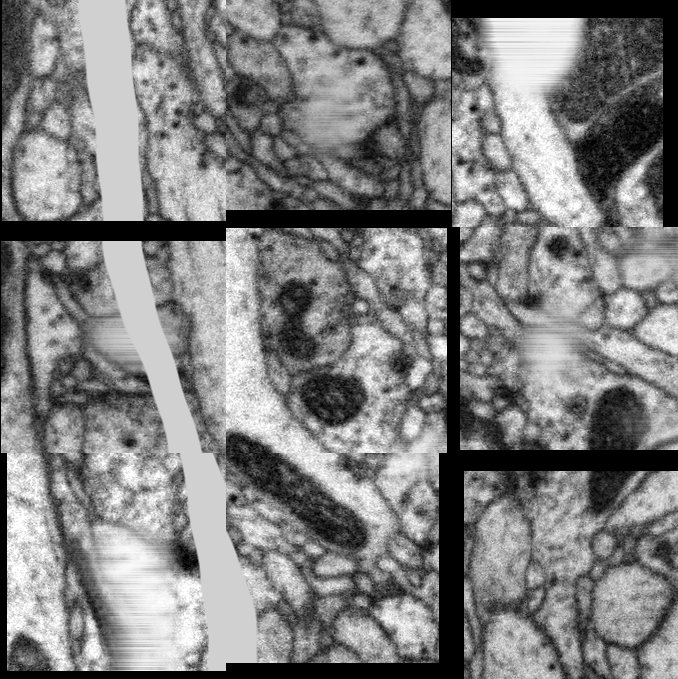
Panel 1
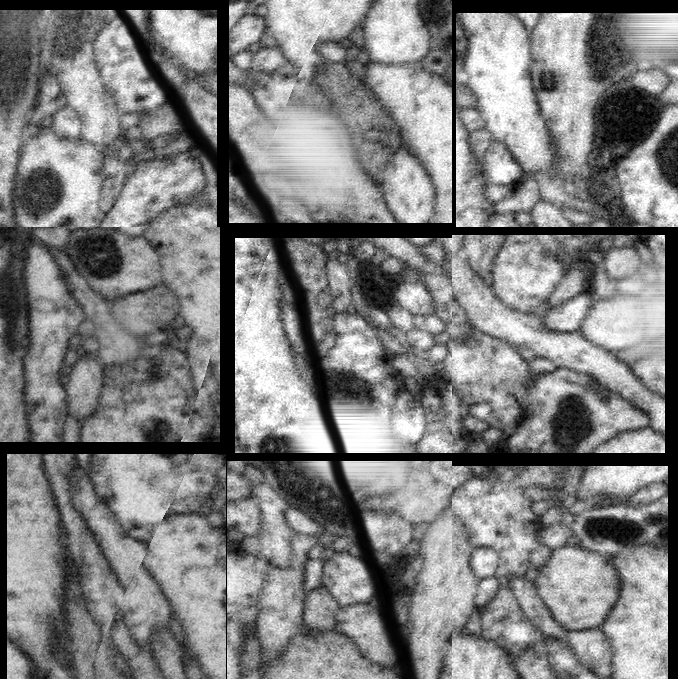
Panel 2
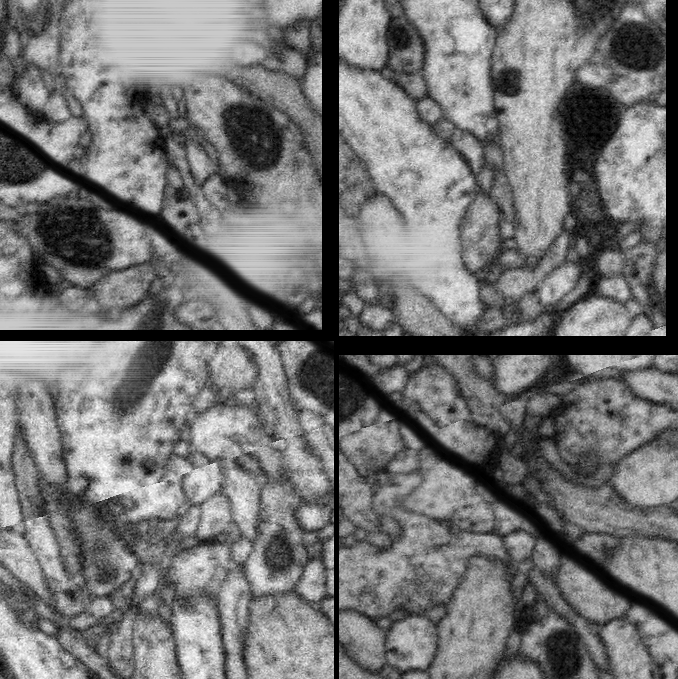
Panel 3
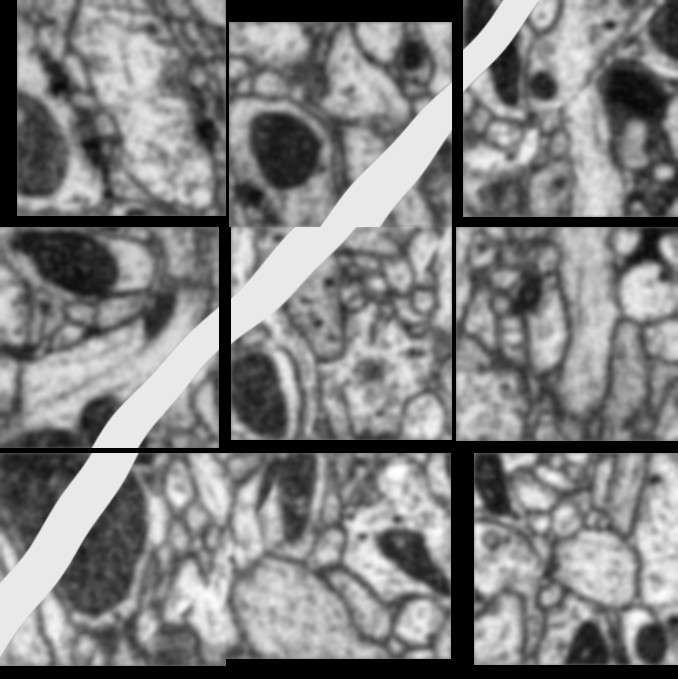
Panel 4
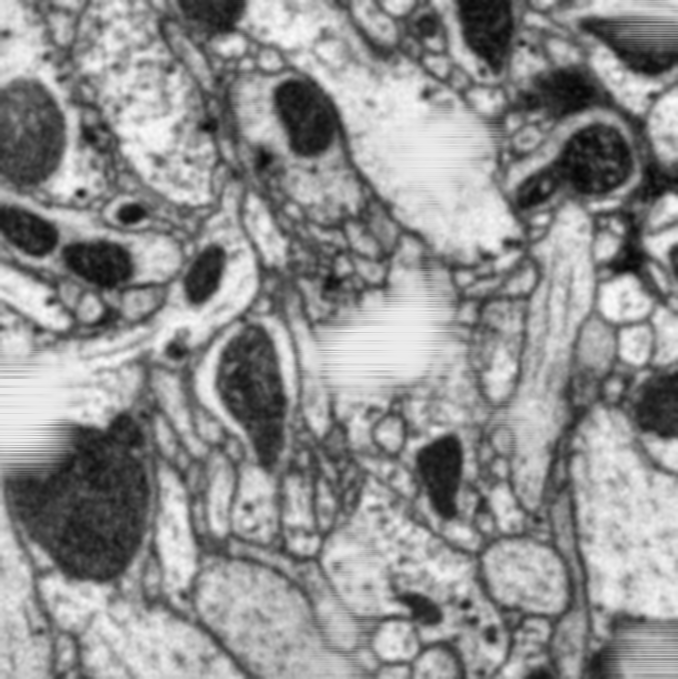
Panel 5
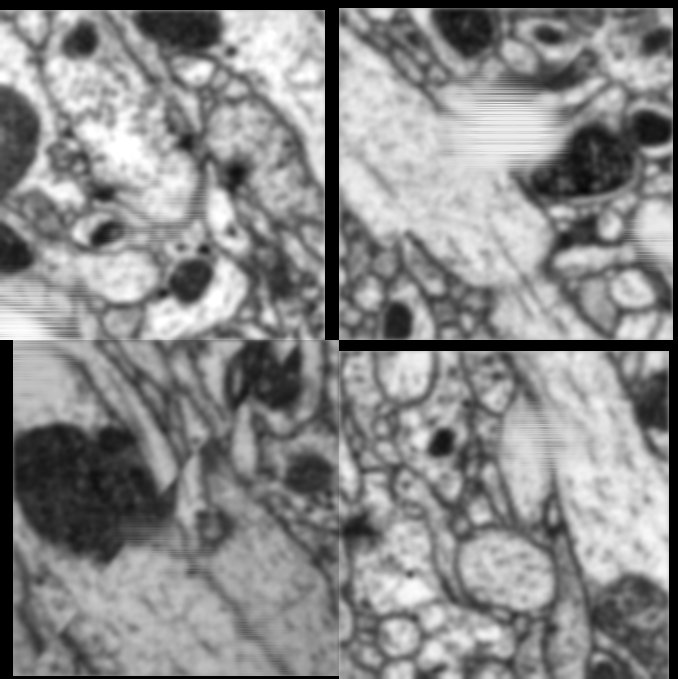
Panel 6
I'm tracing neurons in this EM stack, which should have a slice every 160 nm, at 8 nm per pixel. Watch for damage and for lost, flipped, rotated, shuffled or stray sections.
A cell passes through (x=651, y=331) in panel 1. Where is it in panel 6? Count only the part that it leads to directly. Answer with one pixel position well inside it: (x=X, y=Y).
(x=632, y=290)

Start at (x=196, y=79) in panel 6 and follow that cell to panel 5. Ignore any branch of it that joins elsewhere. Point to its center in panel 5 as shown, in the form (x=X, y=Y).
(x=232, y=45)

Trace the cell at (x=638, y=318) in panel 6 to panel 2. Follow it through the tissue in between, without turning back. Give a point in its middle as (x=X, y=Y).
(x=659, y=372)

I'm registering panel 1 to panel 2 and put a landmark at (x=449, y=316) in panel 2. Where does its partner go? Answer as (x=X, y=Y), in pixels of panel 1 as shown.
(x=476, y=305)

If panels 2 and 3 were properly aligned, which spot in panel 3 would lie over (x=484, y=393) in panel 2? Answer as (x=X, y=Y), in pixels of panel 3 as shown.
(x=499, y=422)

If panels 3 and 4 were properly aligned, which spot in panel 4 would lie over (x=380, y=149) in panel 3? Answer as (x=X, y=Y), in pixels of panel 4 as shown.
(x=424, y=185)

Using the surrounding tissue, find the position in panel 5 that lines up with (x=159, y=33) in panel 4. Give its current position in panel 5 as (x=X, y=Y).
(x=165, y=40)

